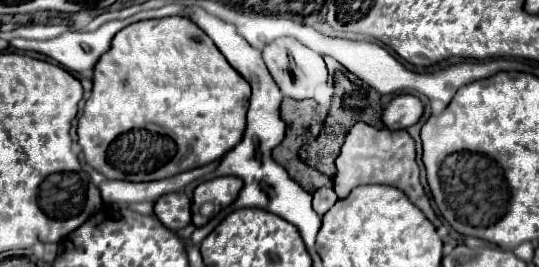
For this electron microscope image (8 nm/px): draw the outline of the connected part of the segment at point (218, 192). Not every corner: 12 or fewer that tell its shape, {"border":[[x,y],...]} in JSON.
{"border":[[237,176],[201,182],[193,190],[193,224],[205,226],[203,202],[229,206],[243,182]]}

